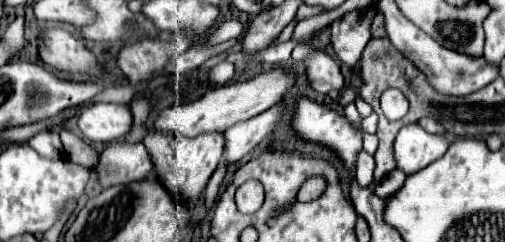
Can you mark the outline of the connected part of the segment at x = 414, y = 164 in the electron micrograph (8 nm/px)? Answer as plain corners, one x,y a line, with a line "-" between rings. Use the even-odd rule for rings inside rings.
419,124
403,126
395,138
395,160
401,172
415,174
447,152
445,136
431,136

